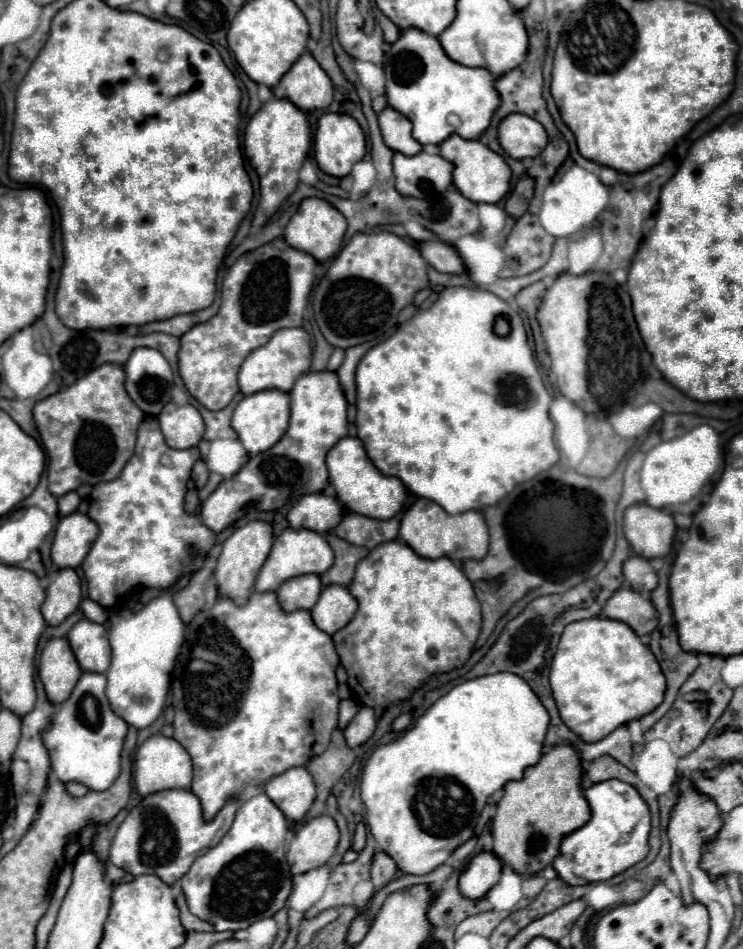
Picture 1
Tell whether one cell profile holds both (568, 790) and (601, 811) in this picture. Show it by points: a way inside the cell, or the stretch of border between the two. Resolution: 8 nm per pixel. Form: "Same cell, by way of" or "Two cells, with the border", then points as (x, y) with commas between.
Two cells, with the border (552, 865), (552, 862), (559, 854), (561, 841), (568, 834), (584, 826), (591, 818), (591, 808), (584, 796), (585, 788)

